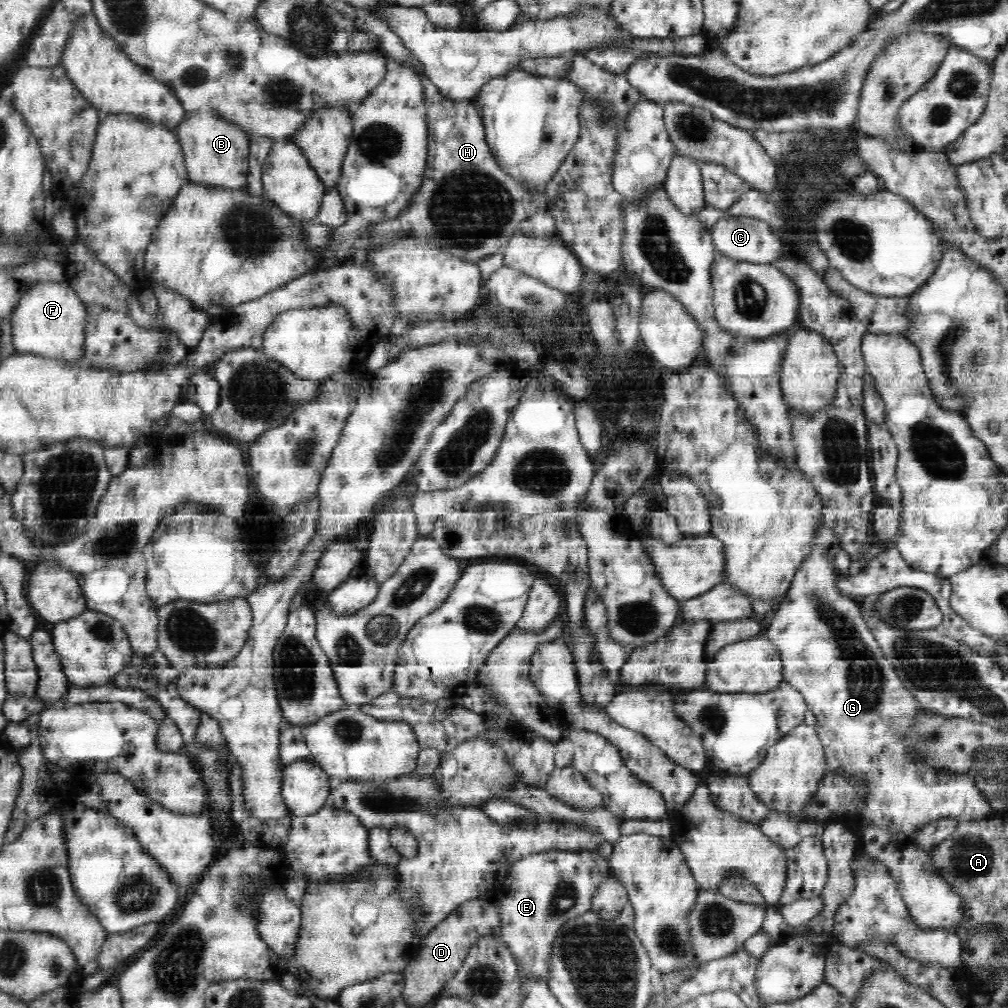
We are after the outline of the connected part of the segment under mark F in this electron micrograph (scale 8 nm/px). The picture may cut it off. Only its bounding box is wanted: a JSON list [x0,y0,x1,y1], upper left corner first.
[10,280,86,364]

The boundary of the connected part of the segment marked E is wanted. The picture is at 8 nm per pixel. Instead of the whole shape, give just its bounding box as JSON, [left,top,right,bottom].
[497,850,611,984]

